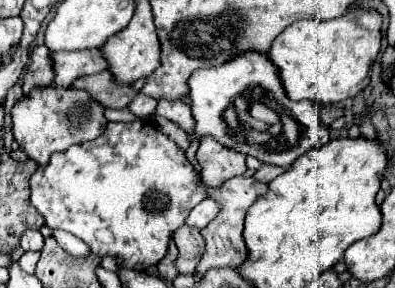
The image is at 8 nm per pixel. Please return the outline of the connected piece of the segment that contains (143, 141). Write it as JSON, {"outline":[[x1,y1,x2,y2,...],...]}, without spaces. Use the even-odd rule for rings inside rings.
{"outline":[[139,119,133,123,107,123,101,137,53,155,51,163,39,167,31,177,31,203,43,215,45,225,77,235,89,245,91,253,111,255,121,267,135,271,147,271,167,255,173,233,185,225,189,211,203,197,207,197,207,191,185,151,155,125]]}

